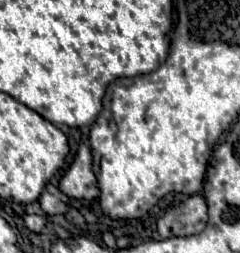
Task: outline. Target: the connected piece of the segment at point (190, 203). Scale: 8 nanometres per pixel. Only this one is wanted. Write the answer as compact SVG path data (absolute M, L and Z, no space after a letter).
M190 195L184 203L168 209L156 227L162 237L198 235L208 225L208 205L202 195Z

